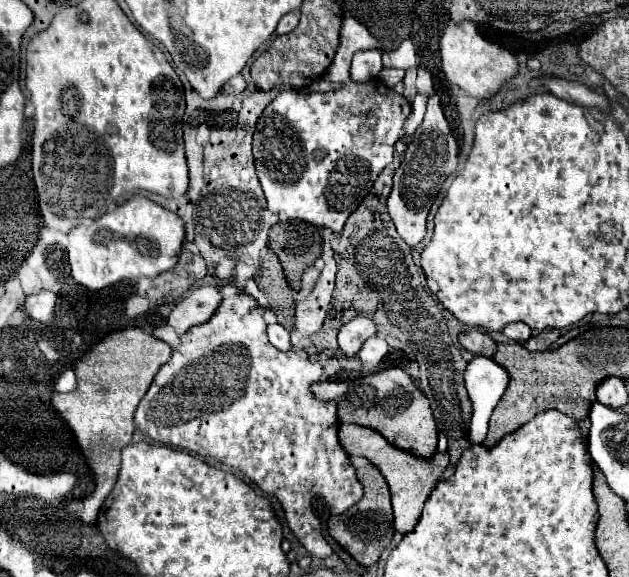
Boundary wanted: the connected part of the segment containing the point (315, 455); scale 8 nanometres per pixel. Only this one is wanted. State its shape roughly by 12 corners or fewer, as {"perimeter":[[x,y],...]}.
{"perimeter":[[250,295],[180,337],[136,409],[154,441],[278,499],[312,557],[364,487],[324,367]]}

